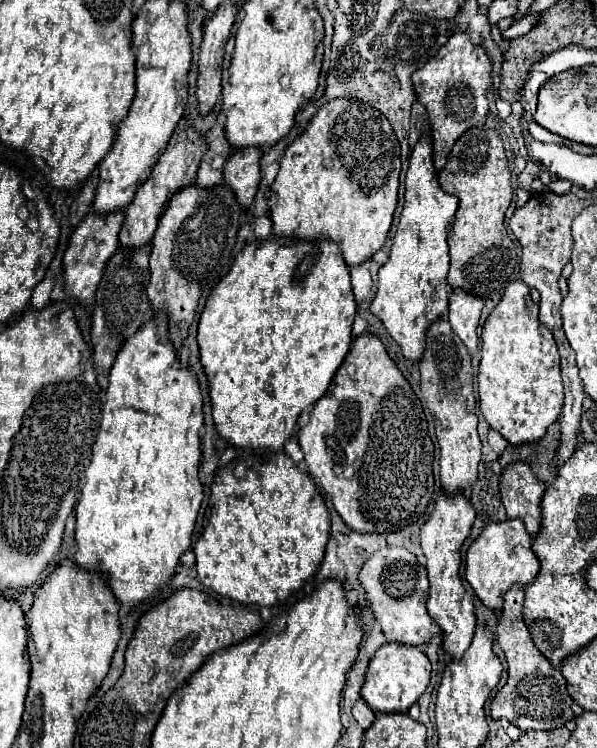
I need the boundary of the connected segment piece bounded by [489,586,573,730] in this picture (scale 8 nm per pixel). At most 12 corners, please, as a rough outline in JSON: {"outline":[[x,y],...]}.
{"outline":[[525,590],[505,594],[507,684],[489,714],[521,730],[573,720],[565,678],[531,642]]}

